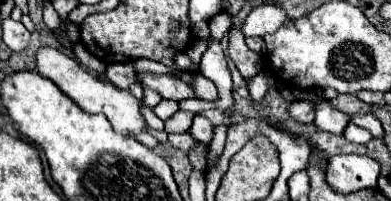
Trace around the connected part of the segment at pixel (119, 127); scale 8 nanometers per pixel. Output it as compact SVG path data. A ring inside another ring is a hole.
M50 47L38 49L38 53L36 53L36 73L52 79L60 87L60 91L66 93L86 113L106 115L106 119L110 121L110 125L116 133L120 133L120 135L138 135L138 133L146 131L148 125L146 125L144 115L140 113L140 101L128 89L120 89L120 87L112 85L110 81L106 81L102 77L90 75L84 67L80 67L76 63L76 59L64 55L56 49L50 49Z

